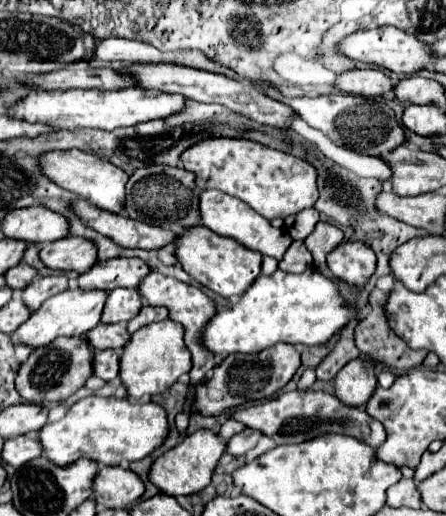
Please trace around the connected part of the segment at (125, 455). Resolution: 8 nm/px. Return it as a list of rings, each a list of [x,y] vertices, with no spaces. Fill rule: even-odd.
[[[86,397],[74,403],[66,417],[40,429],[40,443],[46,457],[58,465],[70,465],[76,459],[94,459],[102,465],[128,467],[148,457],[168,437],[168,419],[162,405],[152,401],[130,401],[116,397]]]

